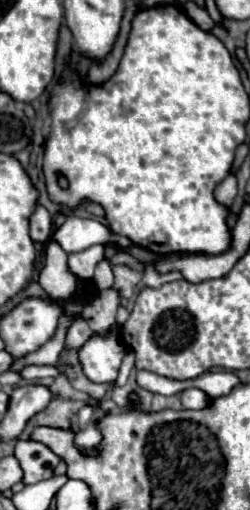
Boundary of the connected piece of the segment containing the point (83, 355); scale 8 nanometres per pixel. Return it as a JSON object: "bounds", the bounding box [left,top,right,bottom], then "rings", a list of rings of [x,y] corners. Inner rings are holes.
{"bounds":[78,324,124,384],"rings":[[[114,324],[104,334],[92,334],[88,342],[78,350],[78,360],[86,378],[94,384],[116,382],[120,362],[124,356],[124,344],[118,334],[120,326]]]}

